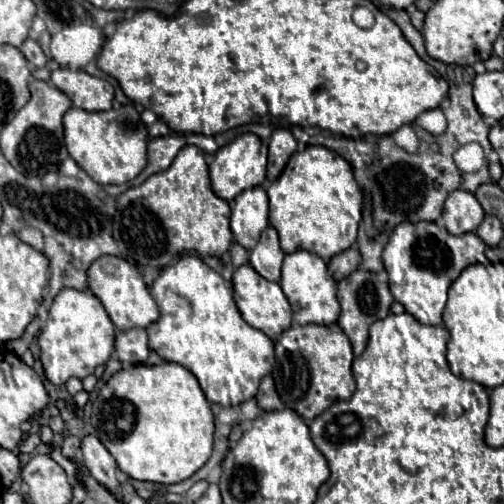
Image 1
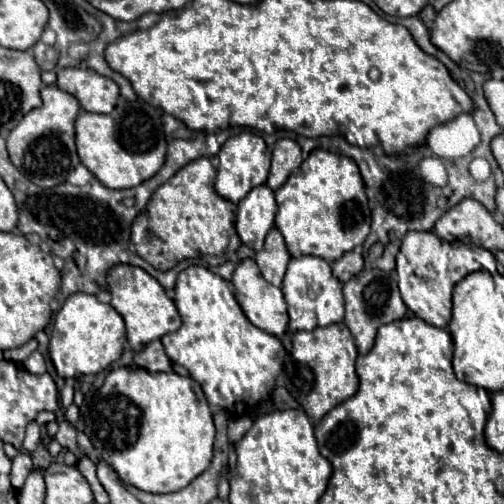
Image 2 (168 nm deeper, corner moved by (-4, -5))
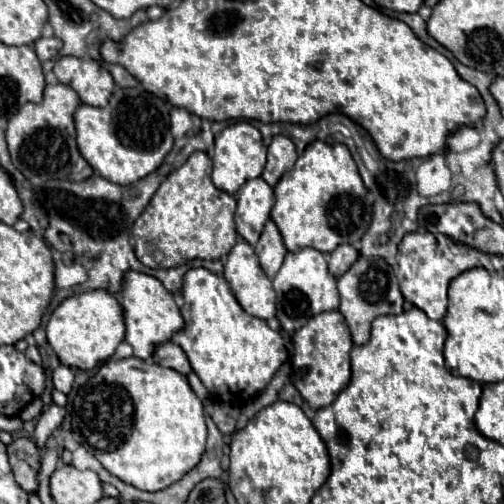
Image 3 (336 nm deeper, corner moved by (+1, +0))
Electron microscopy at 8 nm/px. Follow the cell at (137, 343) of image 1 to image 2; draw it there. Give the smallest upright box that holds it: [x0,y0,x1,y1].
[135,340,171,372]

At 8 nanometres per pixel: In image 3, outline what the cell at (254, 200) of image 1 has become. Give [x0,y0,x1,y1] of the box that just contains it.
[234,177,274,245]

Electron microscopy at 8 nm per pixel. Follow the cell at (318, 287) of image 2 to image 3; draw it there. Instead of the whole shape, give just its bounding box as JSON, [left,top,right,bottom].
[272,247,340,333]

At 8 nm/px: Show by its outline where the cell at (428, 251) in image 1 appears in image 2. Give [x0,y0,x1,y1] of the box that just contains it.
[397,232,497,328]

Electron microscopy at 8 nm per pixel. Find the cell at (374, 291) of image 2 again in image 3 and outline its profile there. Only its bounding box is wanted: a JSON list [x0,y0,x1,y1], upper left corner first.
[338,255,404,345]

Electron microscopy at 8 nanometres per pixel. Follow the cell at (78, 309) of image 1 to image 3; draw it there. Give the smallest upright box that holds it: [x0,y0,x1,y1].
[46,291,124,369]

